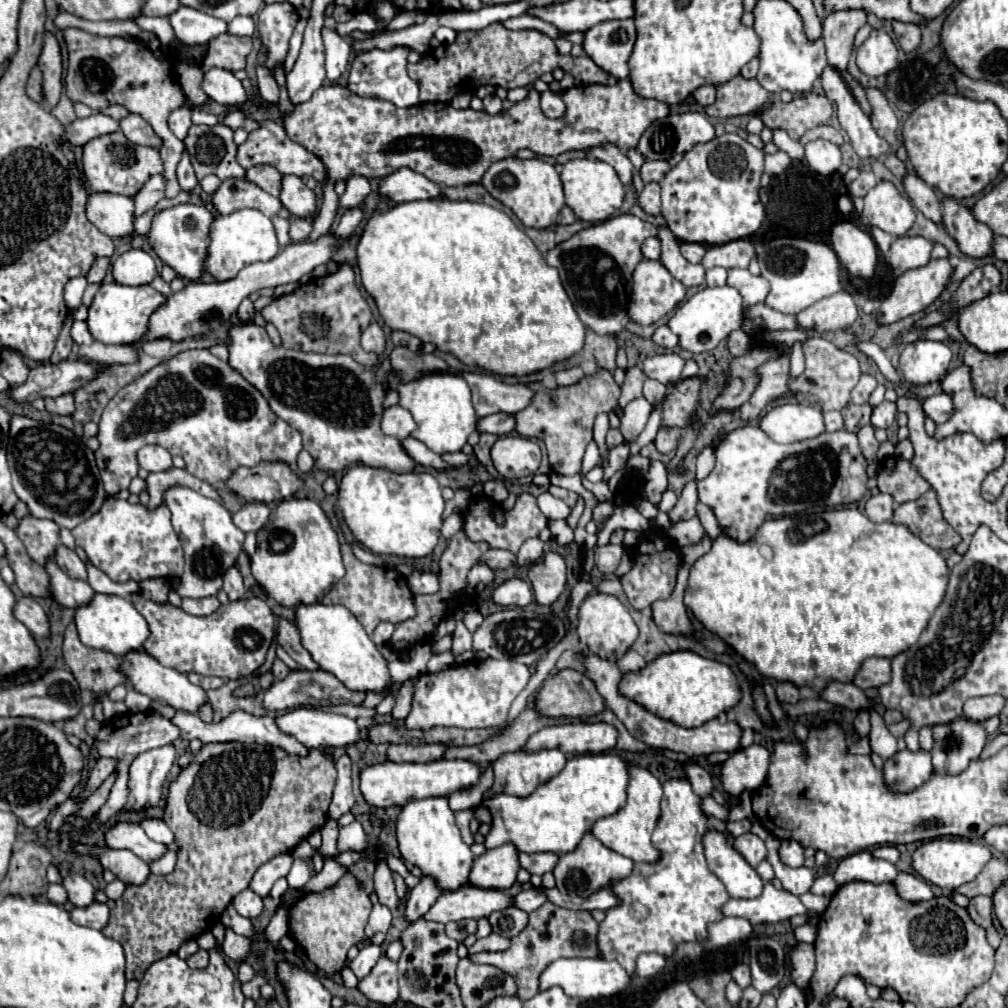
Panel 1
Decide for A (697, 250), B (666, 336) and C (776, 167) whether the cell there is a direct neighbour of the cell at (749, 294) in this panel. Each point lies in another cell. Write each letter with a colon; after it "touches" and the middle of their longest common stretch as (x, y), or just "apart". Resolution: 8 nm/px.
A: apart
B: apart
C: apart

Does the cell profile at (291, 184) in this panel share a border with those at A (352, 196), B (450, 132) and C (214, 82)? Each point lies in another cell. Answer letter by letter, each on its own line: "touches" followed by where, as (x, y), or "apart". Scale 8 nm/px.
A: apart
B: touches (317, 209)
C: apart

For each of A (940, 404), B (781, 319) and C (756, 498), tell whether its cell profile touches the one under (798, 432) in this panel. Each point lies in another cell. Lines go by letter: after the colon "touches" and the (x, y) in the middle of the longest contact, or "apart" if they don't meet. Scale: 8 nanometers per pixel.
A: apart
B: apart
C: touches (785, 443)

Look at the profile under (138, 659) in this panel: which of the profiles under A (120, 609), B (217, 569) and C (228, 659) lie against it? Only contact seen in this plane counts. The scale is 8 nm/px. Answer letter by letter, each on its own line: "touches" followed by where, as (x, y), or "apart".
A: touches (132, 651)
B: apart
C: touches (161, 663)

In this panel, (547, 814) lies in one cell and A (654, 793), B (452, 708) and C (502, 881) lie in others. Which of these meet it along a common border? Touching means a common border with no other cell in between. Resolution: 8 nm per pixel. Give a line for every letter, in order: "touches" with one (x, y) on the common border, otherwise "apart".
A: touches (622, 807)
B: apart
C: touches (506, 843)

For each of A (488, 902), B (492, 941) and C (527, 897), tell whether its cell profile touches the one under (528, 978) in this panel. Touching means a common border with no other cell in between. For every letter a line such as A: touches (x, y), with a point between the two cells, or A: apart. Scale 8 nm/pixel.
A: apart
B: touches (492, 951)
C: touches (539, 907)

